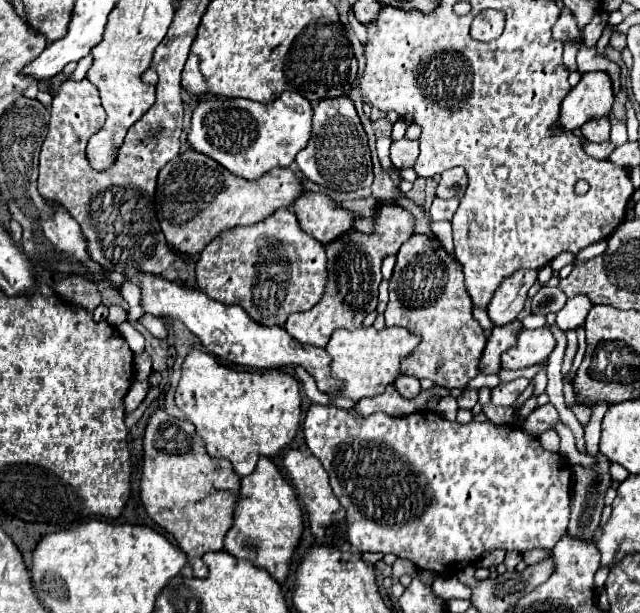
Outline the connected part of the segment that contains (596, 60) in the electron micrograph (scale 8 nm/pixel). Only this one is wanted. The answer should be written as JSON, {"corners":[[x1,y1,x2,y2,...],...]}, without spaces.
{"corners":[[580,40,576,62,578,70,581,73,590,71,607,72,613,82,614,96,618,94,621,87,619,80,620,67,614,62,607,60,607,58,597,50,597,46,589,48,589,46,585,46,585,42]]}

